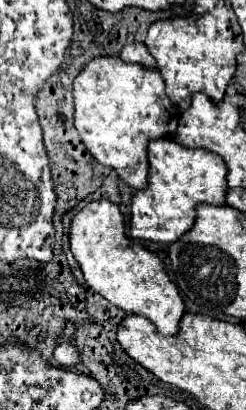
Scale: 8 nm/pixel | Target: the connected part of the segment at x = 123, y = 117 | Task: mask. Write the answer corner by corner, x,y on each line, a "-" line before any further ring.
96,58
96,60
90,60
84,70
76,76
74,80
74,102
76,102
76,112
74,112
74,126
76,130
82,134
82,142
84,146
88,148
88,152
96,158
96,162
104,164
104,166
110,166
112,170
116,170
116,174
134,190
144,190
148,186
148,158
146,158
146,152
148,152
148,142
150,140
158,140
158,138
172,138
176,136
176,128
178,128
178,118
180,118
180,112
176,106
172,106
172,102
168,100
168,96
164,94
164,80
160,76
158,70
148,70
144,72
144,68
136,68
136,64
124,64
120,58

